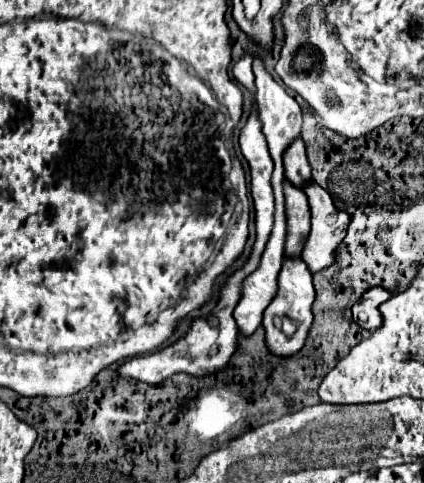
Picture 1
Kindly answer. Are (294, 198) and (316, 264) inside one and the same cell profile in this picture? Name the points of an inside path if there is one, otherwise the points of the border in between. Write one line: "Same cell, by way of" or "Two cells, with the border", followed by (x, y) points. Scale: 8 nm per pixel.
Two cells, with the border (301, 257), (301, 252), (304, 248), (304, 241), (307, 239), (308, 233), (310, 232), (311, 217), (308, 198), (305, 192), (303, 192), (303, 189)

